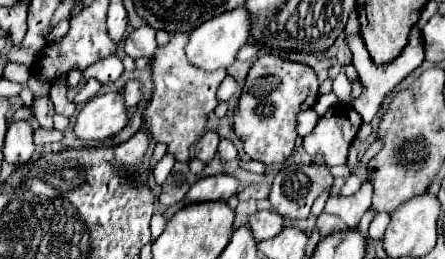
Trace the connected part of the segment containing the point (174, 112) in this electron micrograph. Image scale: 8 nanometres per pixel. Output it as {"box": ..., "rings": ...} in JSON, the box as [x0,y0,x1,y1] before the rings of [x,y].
{"box":[144,33,228,161],"rings":[[[176,33],[166,47],[158,47],[156,55],[152,59],[152,71],[154,71],[154,93],[150,99],[150,105],[146,107],[144,119],[148,123],[148,131],[152,133],[152,139],[156,143],[166,143],[168,153],[172,153],[178,161],[188,161],[188,149],[190,145],[202,137],[206,115],[216,109],[218,99],[216,91],[222,83],[222,79],[228,75],[226,69],[206,71],[196,69],[196,65],[188,65],[188,59],[184,57],[184,45],[188,43],[186,33]]]}

